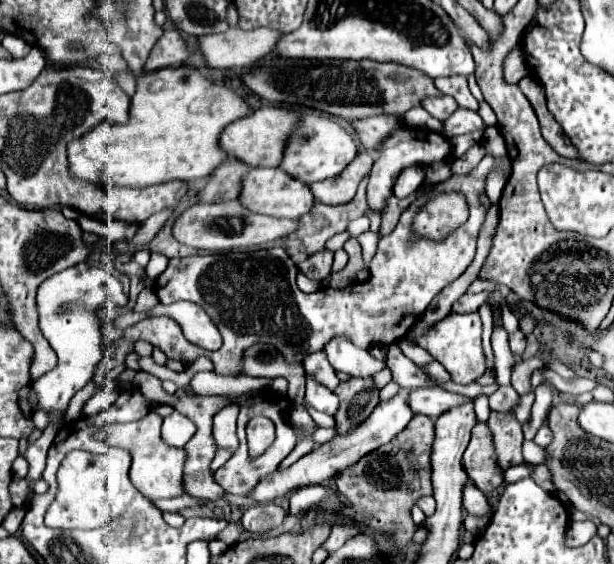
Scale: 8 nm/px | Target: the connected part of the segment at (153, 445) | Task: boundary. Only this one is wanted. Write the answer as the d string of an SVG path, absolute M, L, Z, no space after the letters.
M149 411L147 417L133 421L133 423L117 423L117 425L103 425L95 437L99 441L105 441L107 445L117 445L121 449L127 449L131 453L131 469L129 479L137 487L139 493L143 493L149 501L157 499L169 499L179 497L185 493L183 489L183 465L185 465L185 449L169 447L161 441L161 417L155 411Z

